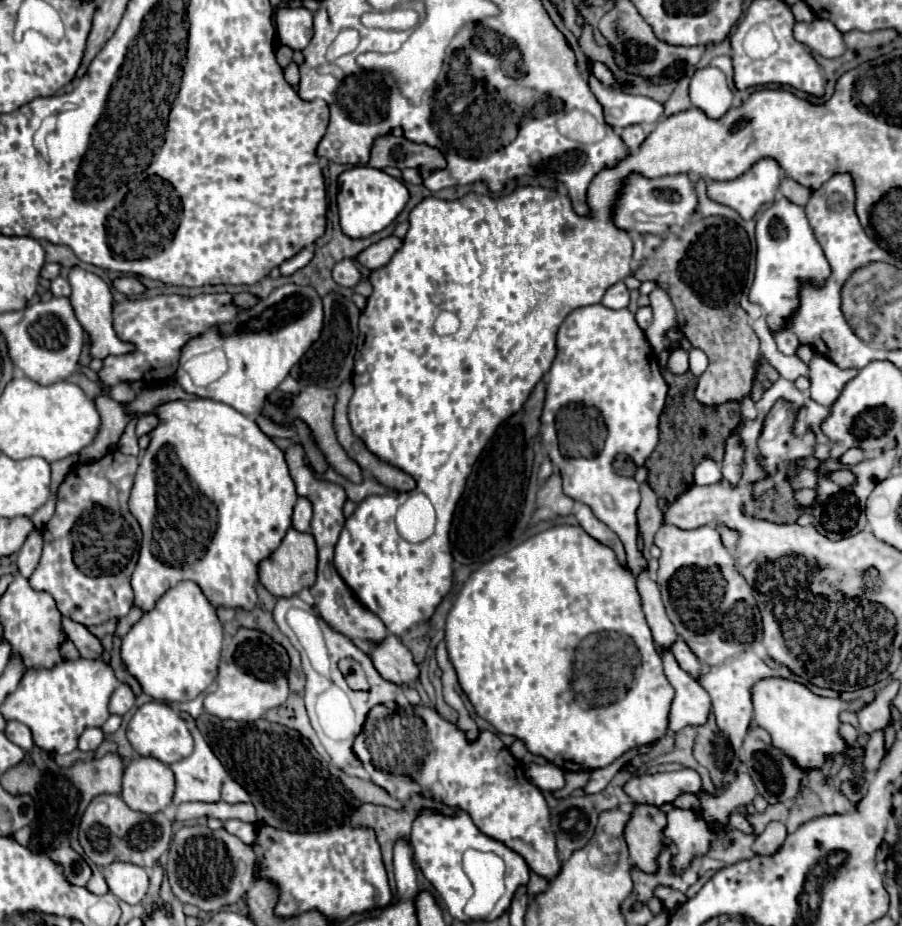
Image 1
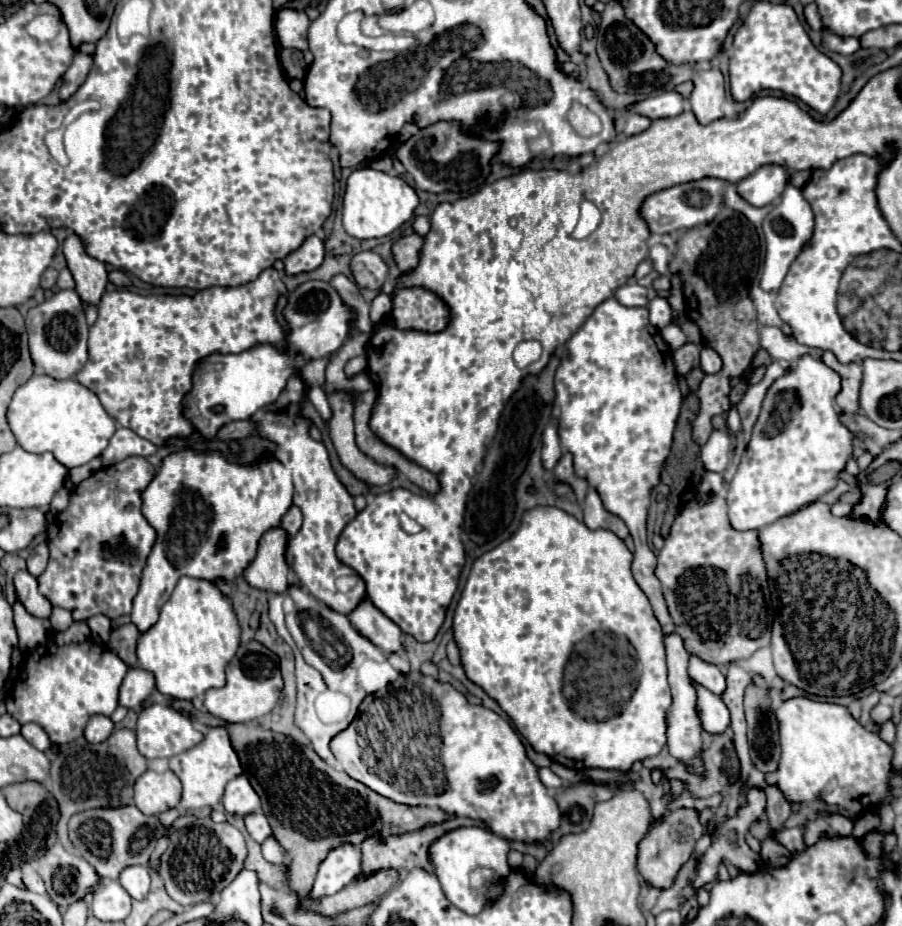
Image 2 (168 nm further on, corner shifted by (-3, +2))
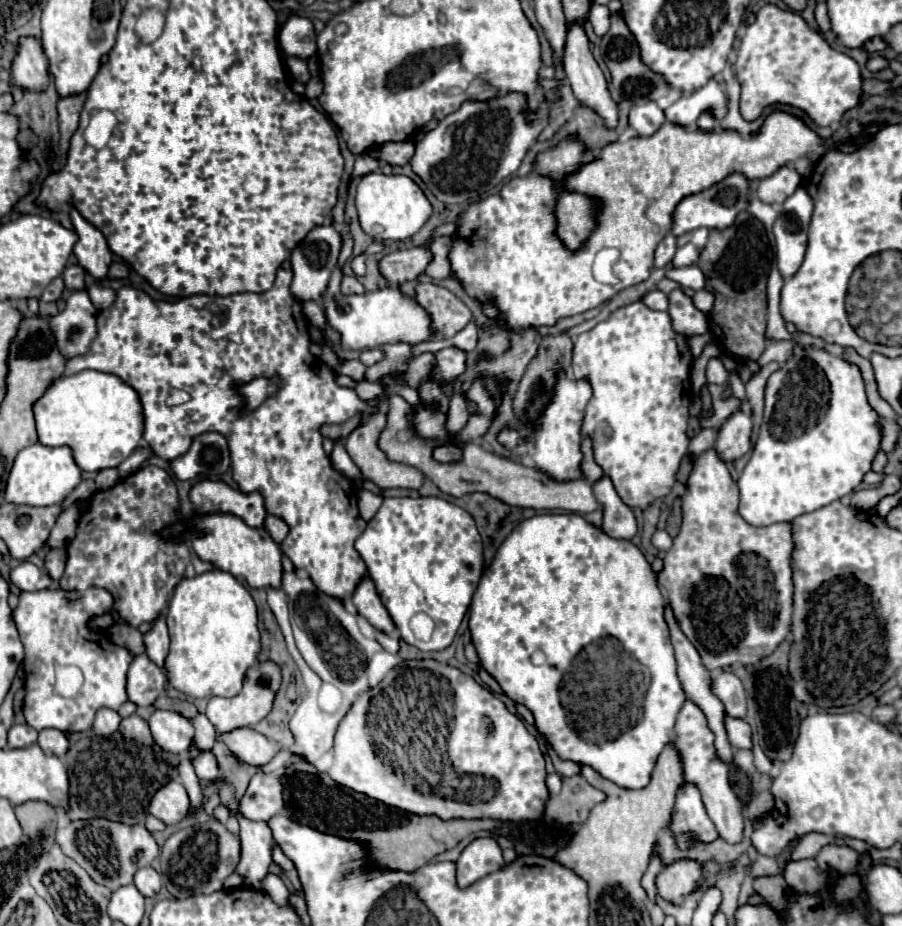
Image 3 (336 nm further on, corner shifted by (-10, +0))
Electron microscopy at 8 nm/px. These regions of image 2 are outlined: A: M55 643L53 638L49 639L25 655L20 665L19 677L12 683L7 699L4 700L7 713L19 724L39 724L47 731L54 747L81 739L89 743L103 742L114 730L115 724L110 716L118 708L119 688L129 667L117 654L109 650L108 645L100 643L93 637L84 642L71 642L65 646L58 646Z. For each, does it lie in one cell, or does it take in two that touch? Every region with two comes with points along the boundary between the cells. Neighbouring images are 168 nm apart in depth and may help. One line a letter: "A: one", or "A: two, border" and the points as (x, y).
A: two, border (109, 717), (102, 713), (95, 713), (84, 725), (83, 738)

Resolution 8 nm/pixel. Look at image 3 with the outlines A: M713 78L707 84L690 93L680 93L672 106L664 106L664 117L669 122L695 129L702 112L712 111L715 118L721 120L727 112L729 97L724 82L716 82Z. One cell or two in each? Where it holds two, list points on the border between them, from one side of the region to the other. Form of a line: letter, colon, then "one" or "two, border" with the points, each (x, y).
A: one

